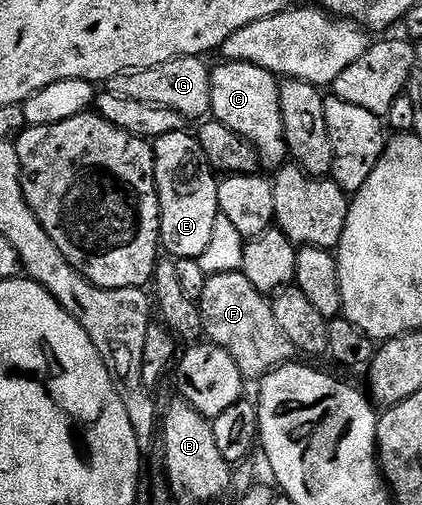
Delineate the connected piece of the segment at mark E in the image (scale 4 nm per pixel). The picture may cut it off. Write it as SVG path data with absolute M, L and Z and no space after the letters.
M191 132L157 137L156 186L160 200L160 243L169 258L199 259L210 244L214 223L220 218L218 177L206 159L199 140Z

